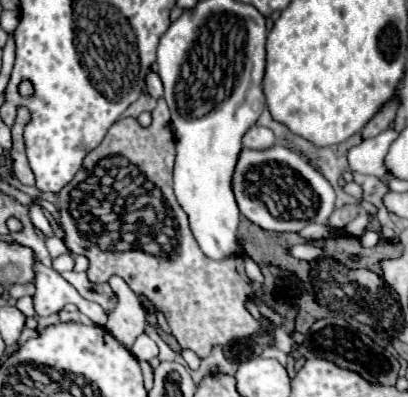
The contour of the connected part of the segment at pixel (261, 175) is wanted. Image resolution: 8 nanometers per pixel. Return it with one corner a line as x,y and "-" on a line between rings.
281,145
269,151
243,149
233,175
233,191
241,215
267,231
299,233
309,223
327,223
335,209
331,183
303,157

